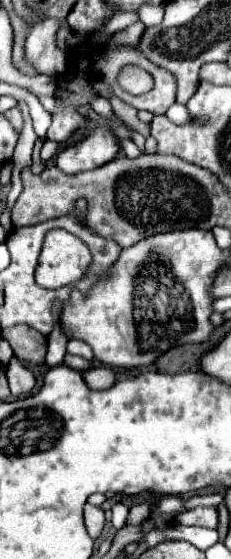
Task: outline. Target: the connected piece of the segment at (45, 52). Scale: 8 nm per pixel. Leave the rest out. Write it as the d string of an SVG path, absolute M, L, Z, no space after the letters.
M45 19L27 37L25 59L39 73L63 75L67 69L67 53L55 43L59 27L59 19Z

